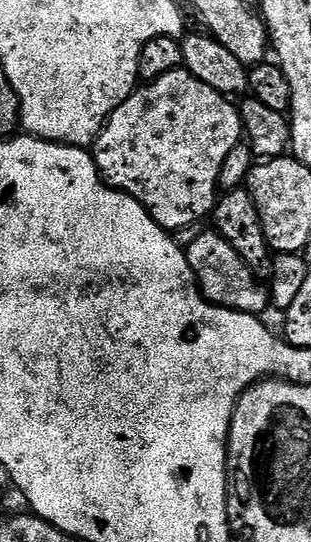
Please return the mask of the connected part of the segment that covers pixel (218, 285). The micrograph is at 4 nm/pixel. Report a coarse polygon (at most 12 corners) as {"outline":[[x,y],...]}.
{"outline":[[215,230],[185,252],[212,304],[251,316],[269,289]]}

